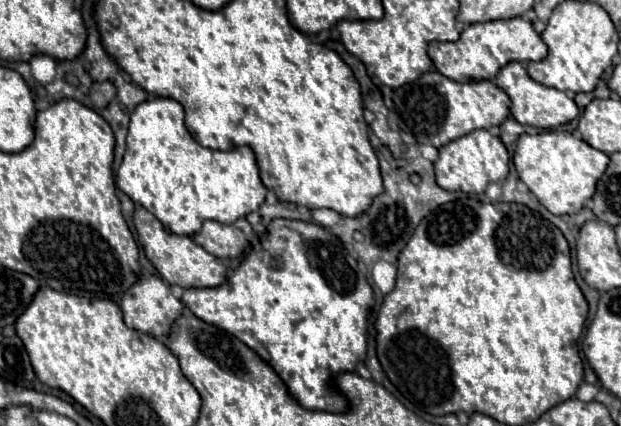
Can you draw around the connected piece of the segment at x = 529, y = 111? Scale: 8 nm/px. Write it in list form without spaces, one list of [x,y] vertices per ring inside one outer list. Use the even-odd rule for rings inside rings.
[[[520,62],[506,64],[498,72],[498,76],[496,76],[494,82],[510,96],[510,100],[512,100],[510,112],[512,112],[512,116],[520,124],[530,124],[530,126],[536,126],[536,128],[554,128],[554,126],[570,122],[570,120],[574,120],[578,116],[578,106],[574,104],[574,100],[566,92],[560,92],[556,88],[548,88],[544,84],[534,82],[526,74],[526,68]]]

